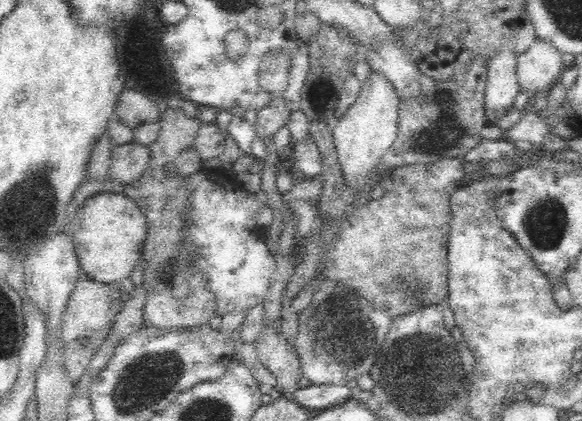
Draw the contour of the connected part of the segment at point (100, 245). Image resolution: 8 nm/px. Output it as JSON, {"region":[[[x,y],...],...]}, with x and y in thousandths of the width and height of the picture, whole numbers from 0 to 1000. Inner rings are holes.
{"region":[[[206,454],[158,463],[137,487],[131,515],[120,530],[137,639],[141,653],[148,653],[151,663],[175,677],[210,672],[244,620],[247,572],[254,563],[251,515],[244,496],[234,487],[234,477],[220,473]]]}

